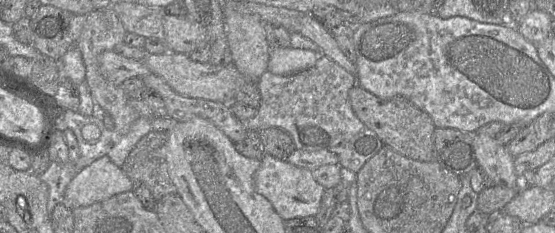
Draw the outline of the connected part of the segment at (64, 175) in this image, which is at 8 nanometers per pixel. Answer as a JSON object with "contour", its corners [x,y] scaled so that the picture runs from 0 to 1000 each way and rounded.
{"contour":[[[92,691],[85,730],[72,751],[72,768],[86,798],[85,897],[92,923],[99,884],[114,867],[119,803],[137,747],[133,700],[106,700]]]}

